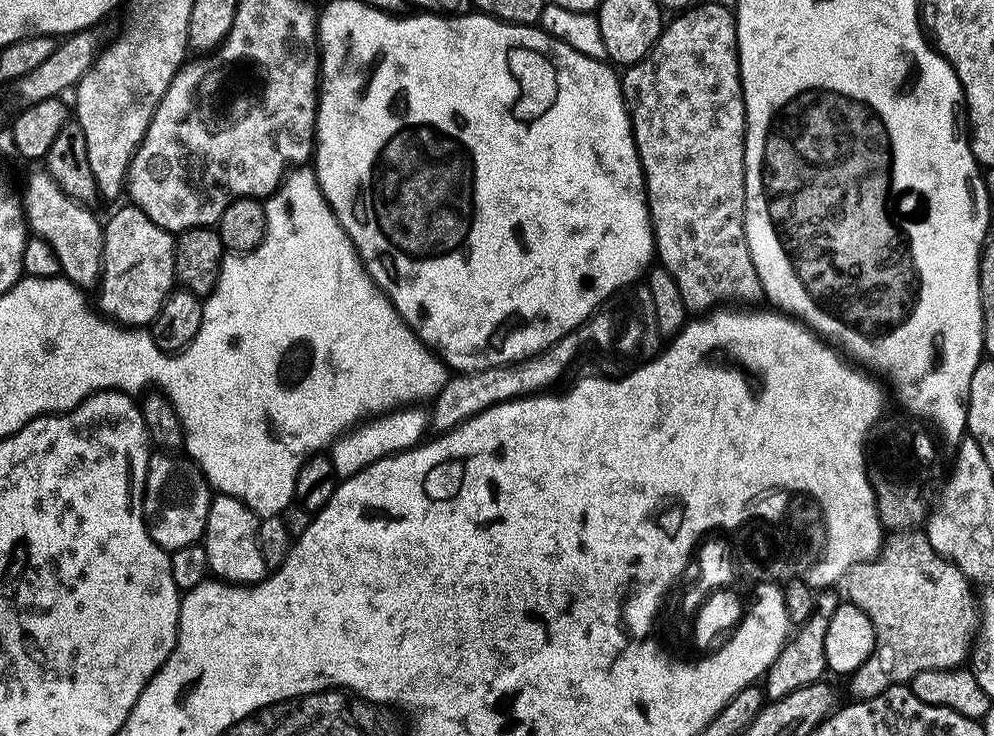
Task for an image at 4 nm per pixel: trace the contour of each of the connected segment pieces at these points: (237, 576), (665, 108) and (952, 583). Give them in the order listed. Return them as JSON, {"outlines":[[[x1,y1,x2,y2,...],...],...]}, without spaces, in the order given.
{"outlines":[[[213,495,210,514,206,516,203,546,208,559,208,571,215,579,229,584,257,584,266,575,262,550,258,542,261,517,250,506,233,496]],[[718,2,712,4,696,4,673,15,665,23,656,45,648,51,644,59,637,64,629,64,620,76,620,88,624,91,624,103,628,105,628,117,632,123,632,133,636,139,636,149,640,165,644,171,644,189,648,195,648,216,652,220,652,242,654,256,659,267,665,268,678,282,678,290,682,293,682,302,686,302,689,313,704,314,717,306,724,306,727,300,733,300,736,306,752,306,756,299,764,296,758,278,758,270,754,270,754,258,750,258,750,246,746,242,744,229,744,207,746,206,746,182,744,181,744,135,748,133,746,122,746,106,744,105,744,87,740,81,740,47,736,33,736,13,732,8,722,6]],[[923,531,892,532,889,537,889,540,887,537,881,543,878,555,873,556,872,559,867,560,864,564,855,564,846,577,846,585,848,584,847,599,854,606,861,608,866,614,866,618,870,618,870,622,874,626,874,634,876,635,876,649,870,654,870,658,866,658,866,662,862,662,862,666,858,666,856,672,851,673,850,679,847,681,847,683,849,682,849,690,853,692,851,695,858,700,874,698,878,694,882,694,882,690,890,690,890,686,895,684,908,684,918,674,922,674,926,670,961,667,969,659,974,647,974,641,978,636,978,600,975,595,972,597,972,592,968,589,970,581,967,576,962,574,962,570,956,564,953,564,952,561,942,558,942,554,938,554,938,550,934,550,934,546,930,546,927,535]]]}

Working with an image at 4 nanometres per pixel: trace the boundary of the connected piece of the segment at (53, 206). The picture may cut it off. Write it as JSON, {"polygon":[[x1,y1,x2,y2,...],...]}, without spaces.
{"polygon":[[47,171,32,172,22,188,24,218,33,237,45,240,58,254,58,262,64,279,81,290,95,285,100,278,104,258,104,229,101,221,96,221,93,209,87,204,79,204,66,195,48,176]]}

